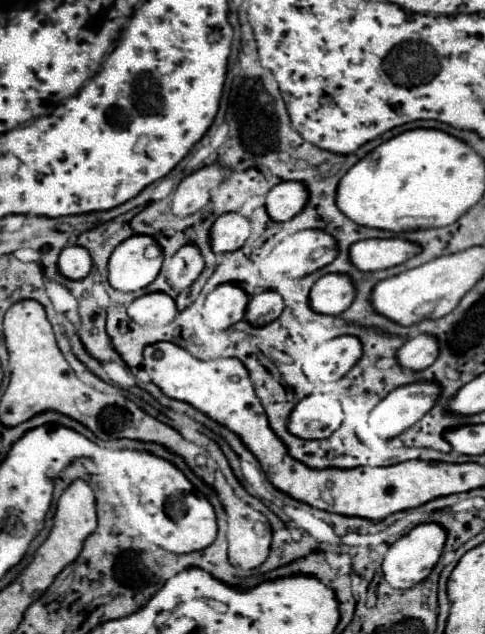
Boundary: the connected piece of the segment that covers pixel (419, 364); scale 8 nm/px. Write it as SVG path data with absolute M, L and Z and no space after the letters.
M421 333L421 335L409 339L397 351L397 363L411 371L421 371L435 363L437 353L439 353L439 339L435 335Z

